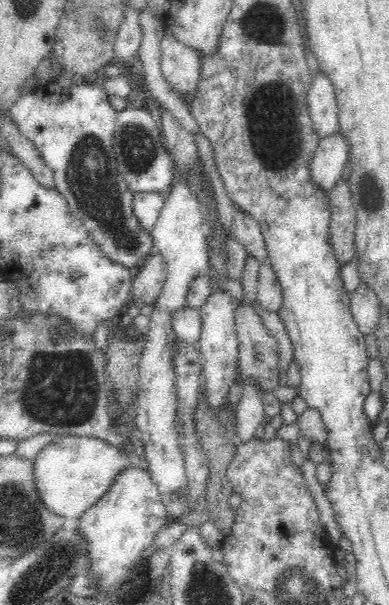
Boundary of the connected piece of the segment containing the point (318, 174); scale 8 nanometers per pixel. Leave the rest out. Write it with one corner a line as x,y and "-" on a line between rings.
334,130
318,143
311,161
312,180
330,192
342,179
342,171
350,159
350,142
344,132

